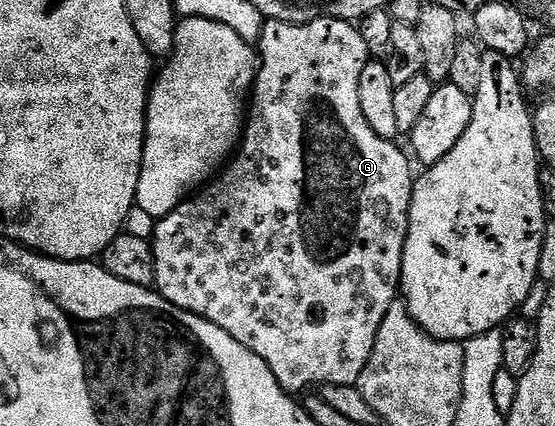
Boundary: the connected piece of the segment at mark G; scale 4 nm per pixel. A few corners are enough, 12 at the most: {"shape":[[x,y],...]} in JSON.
{"shape":[[267,19],[154,287],[287,393],[353,387],[415,176],[355,24]]}

